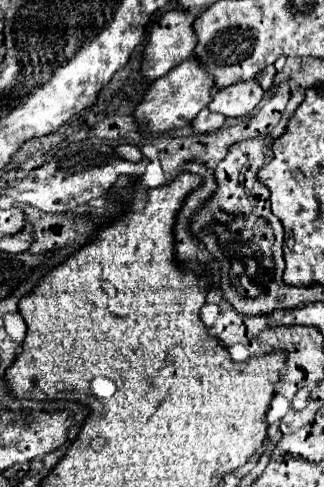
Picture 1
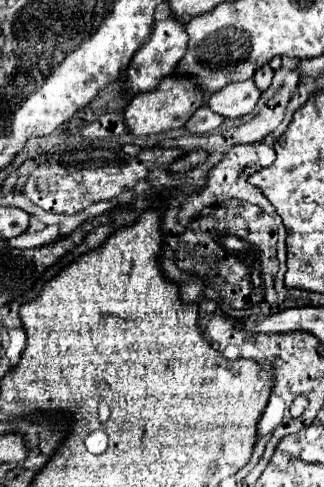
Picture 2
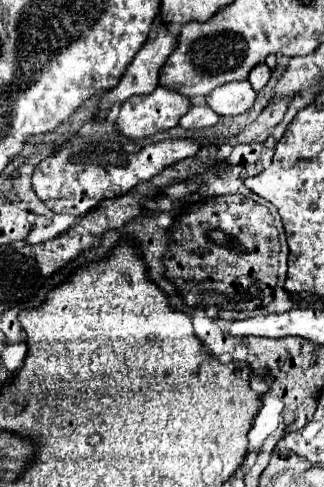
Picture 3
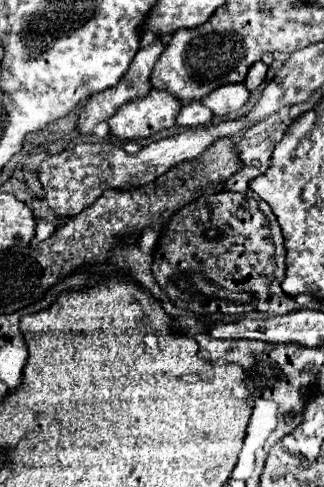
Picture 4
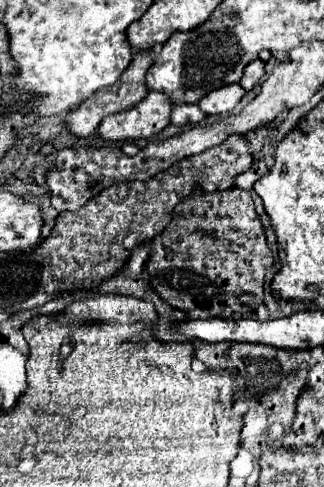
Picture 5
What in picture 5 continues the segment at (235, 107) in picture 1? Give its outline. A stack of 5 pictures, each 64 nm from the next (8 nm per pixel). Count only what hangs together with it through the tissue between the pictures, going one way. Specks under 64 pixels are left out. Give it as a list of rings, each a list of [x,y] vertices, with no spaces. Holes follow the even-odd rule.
[[[228,84],[224,88],[212,90],[208,96],[204,96],[198,102],[198,108],[206,114],[222,114],[234,110],[234,106],[242,100],[246,92],[240,88],[240,84]]]

